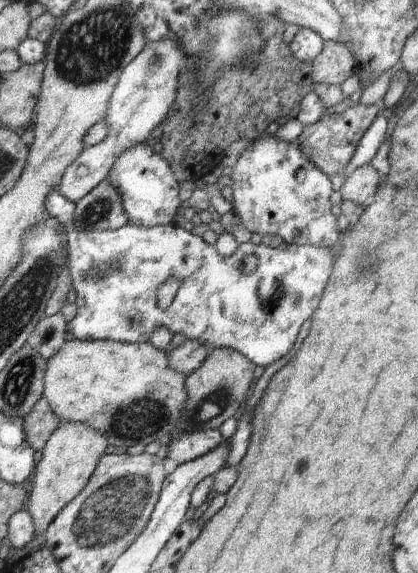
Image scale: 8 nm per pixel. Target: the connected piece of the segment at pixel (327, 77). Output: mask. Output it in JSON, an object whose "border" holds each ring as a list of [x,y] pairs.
{"border":[[[326,40],[323,50],[312,61],[311,76],[316,84],[340,84],[354,73],[356,61],[342,42]]]}

